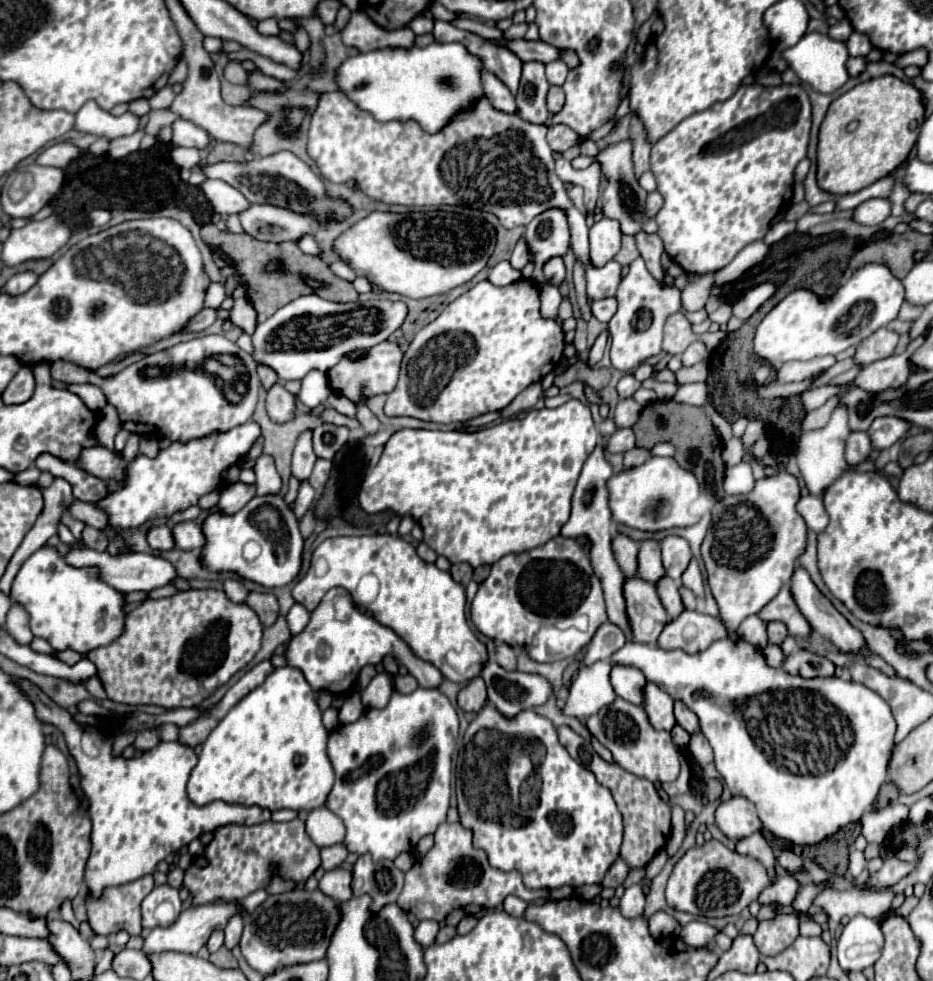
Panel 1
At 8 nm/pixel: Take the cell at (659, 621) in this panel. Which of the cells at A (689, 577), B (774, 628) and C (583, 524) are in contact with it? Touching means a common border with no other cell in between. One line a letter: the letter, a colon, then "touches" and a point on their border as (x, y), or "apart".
A: apart
B: apart
C: touches (624, 607)

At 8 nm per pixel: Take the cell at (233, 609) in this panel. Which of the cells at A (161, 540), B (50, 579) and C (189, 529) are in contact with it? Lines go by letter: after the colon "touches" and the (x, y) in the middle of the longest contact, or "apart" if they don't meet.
A: apart
B: touches (114, 640)
C: apart

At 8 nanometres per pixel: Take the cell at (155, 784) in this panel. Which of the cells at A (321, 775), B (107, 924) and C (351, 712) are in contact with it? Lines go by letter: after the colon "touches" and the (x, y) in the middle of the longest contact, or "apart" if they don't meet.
A: touches (219, 799)
B: touches (116, 886)
C: apart

